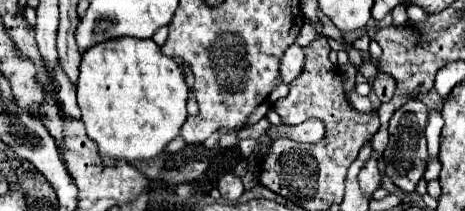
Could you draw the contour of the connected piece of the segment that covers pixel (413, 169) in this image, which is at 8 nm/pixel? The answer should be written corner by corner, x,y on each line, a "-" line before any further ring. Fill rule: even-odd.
408,101
404,107
400,107
392,119
390,119
390,143
388,149
384,151
384,161
386,161
386,175
392,179
394,185
398,185
404,193
414,193
416,183
422,179
428,163
428,153
426,153
426,129
428,121
428,109
422,101

